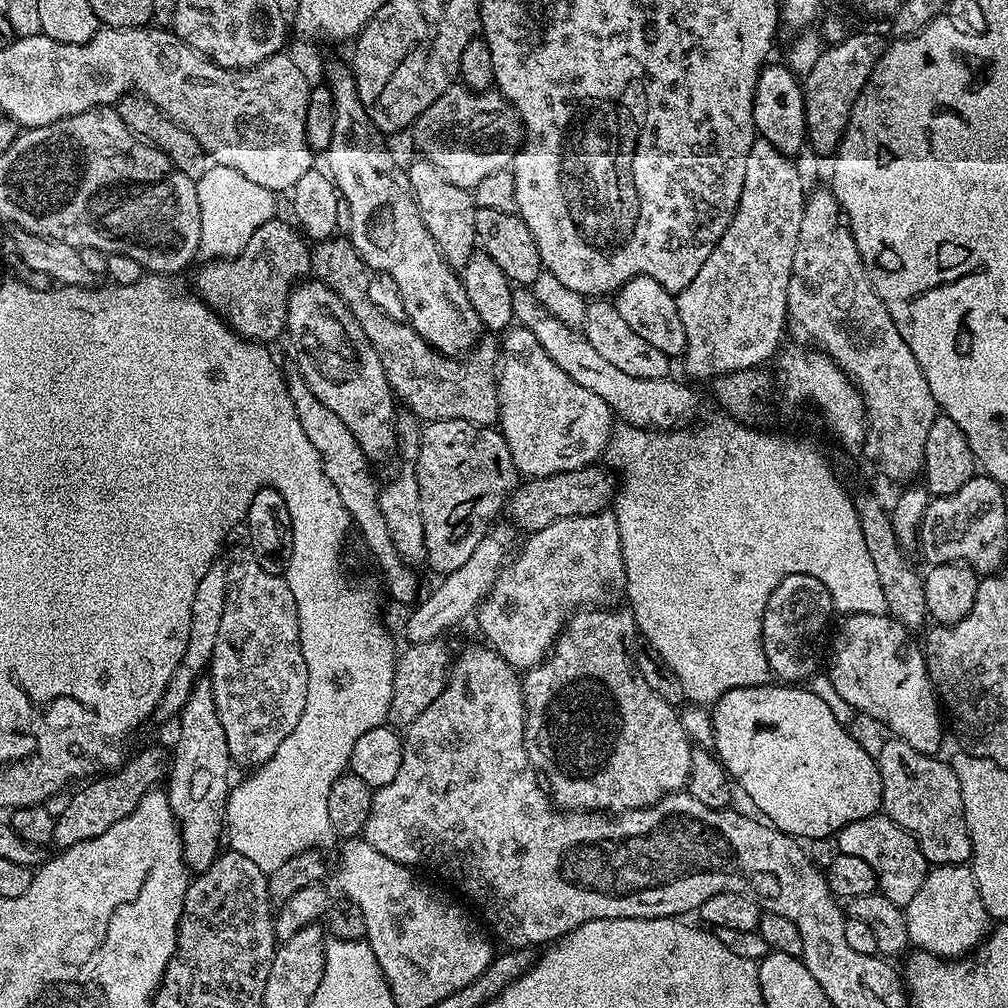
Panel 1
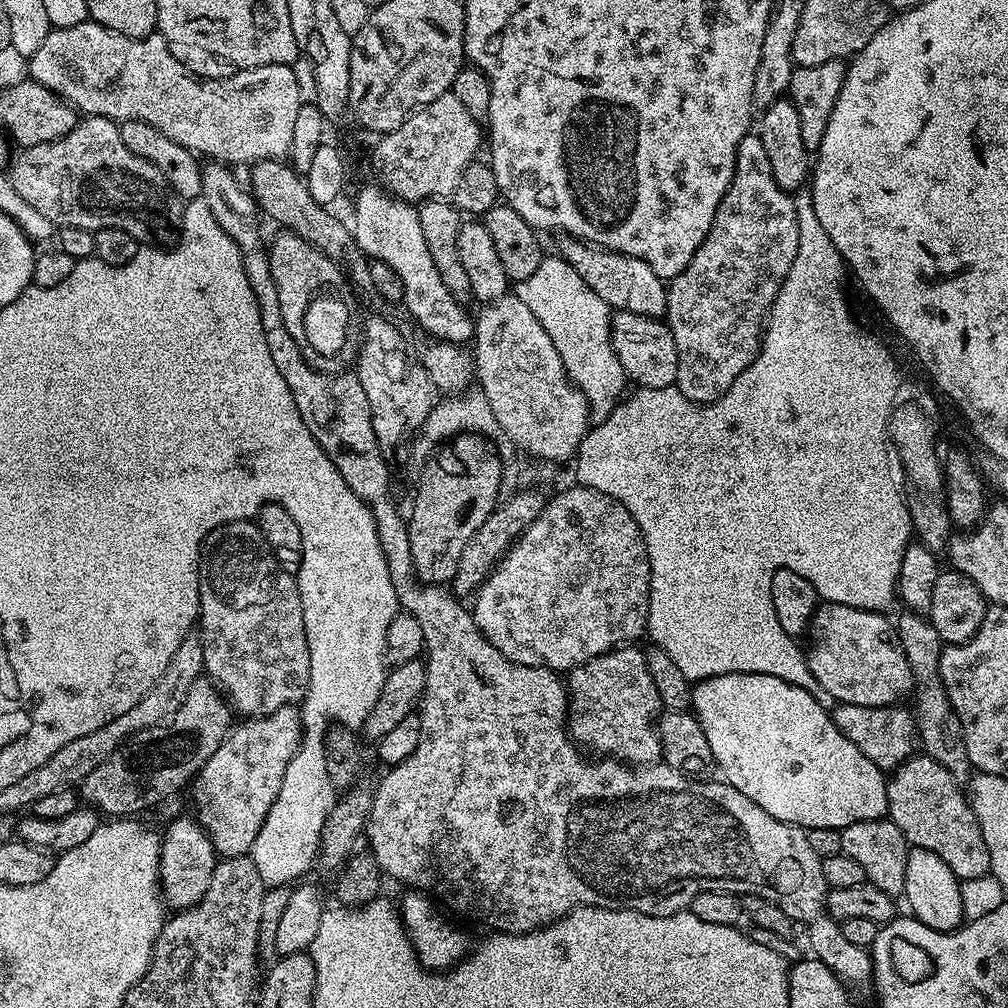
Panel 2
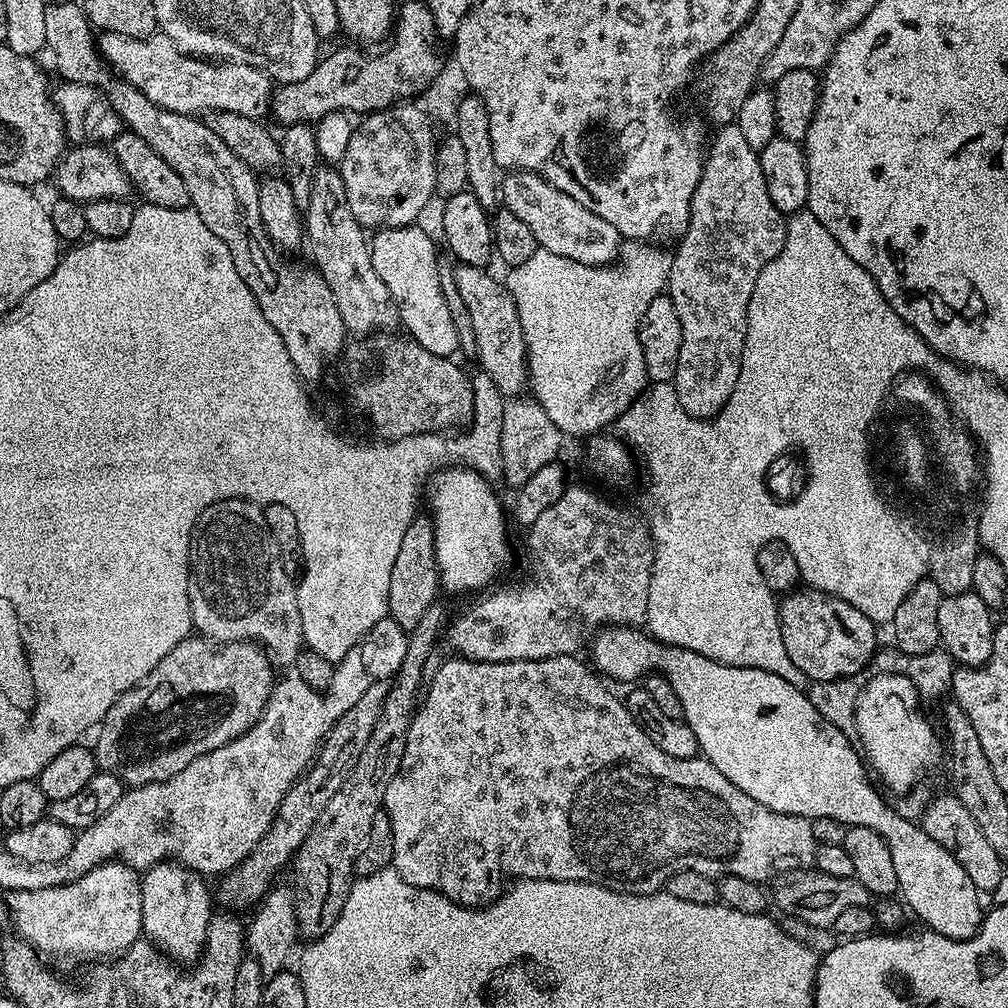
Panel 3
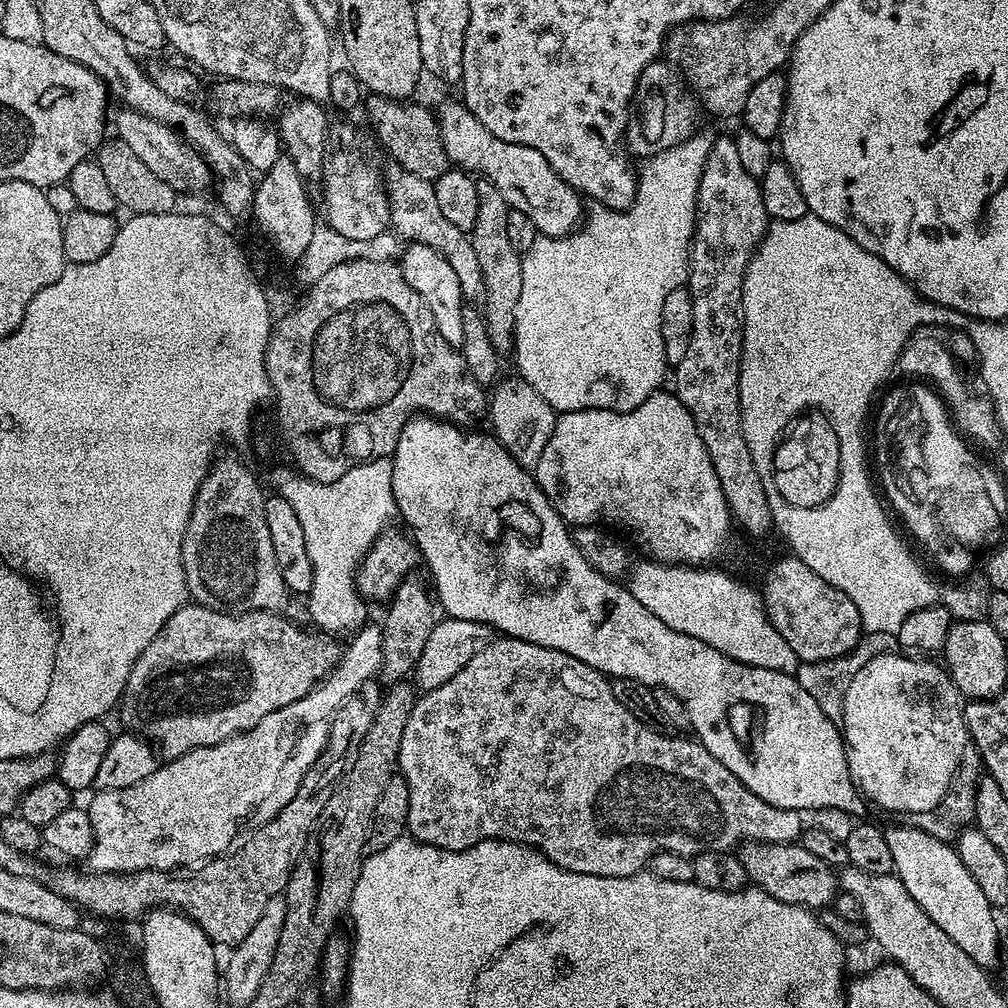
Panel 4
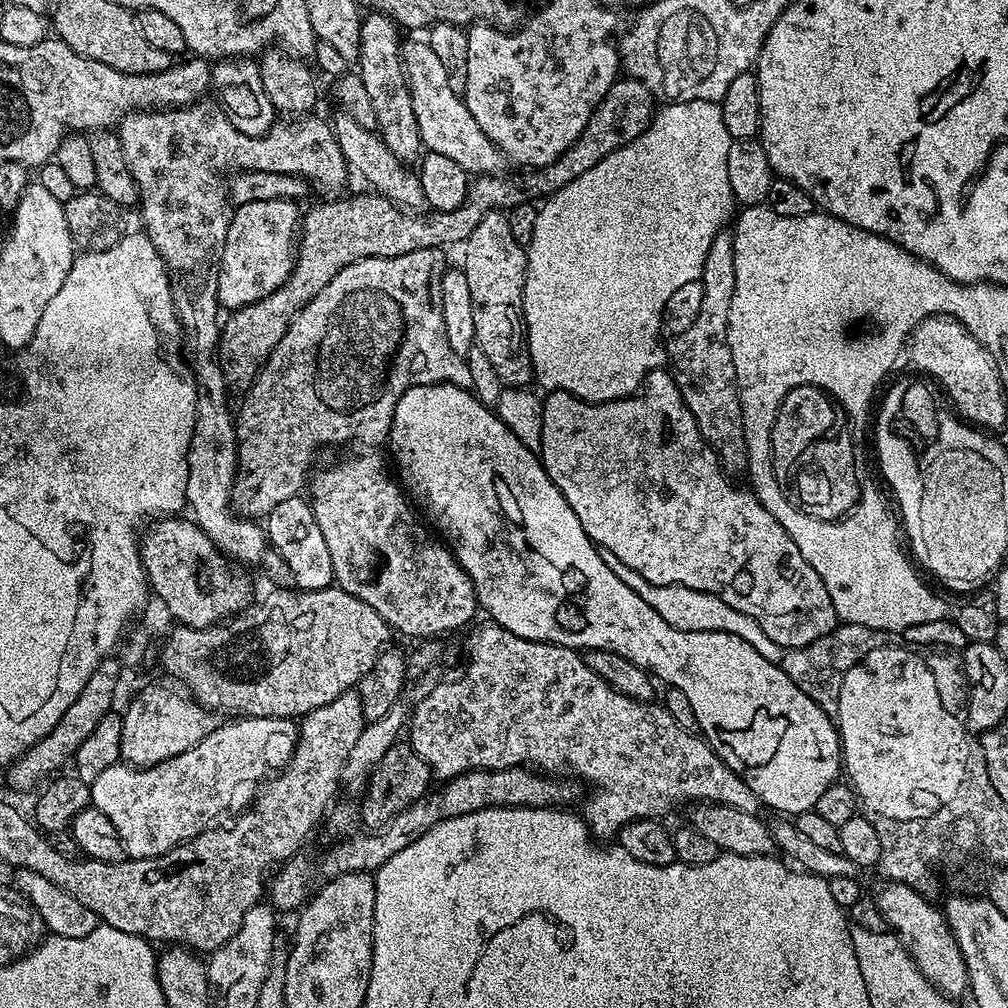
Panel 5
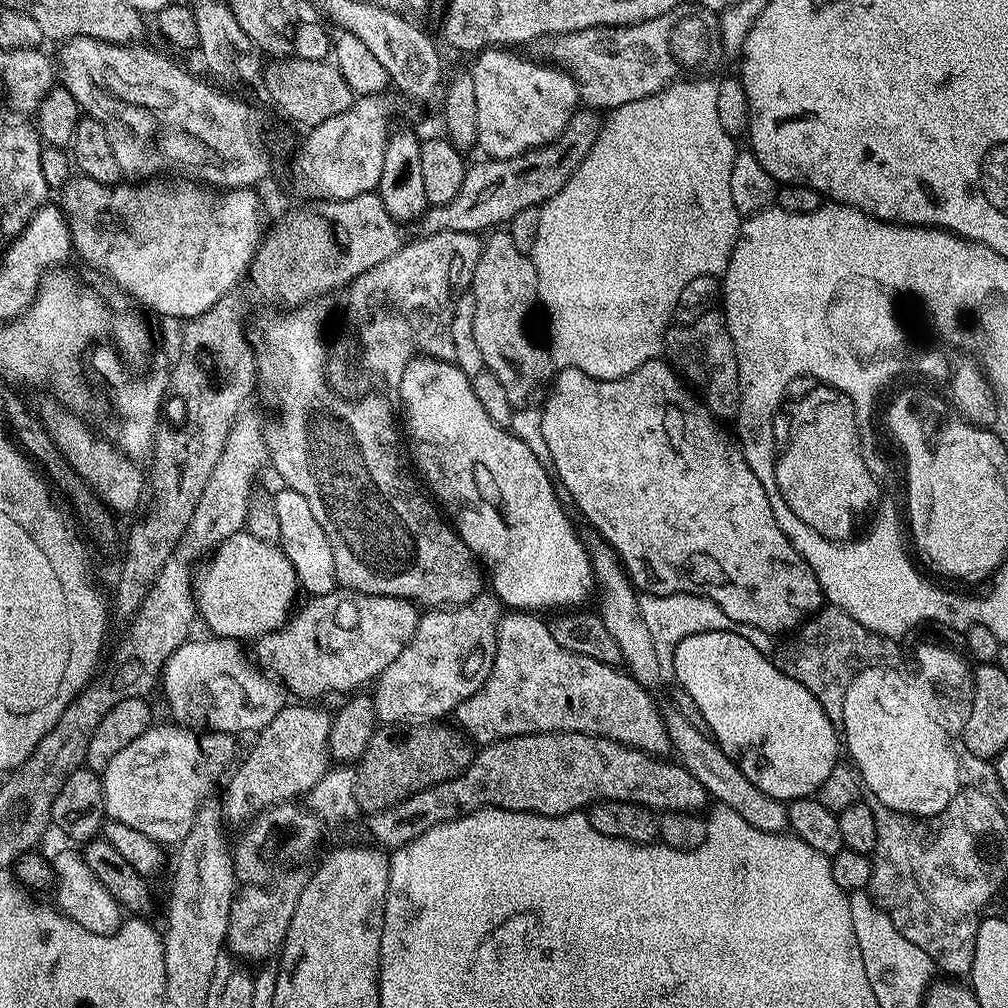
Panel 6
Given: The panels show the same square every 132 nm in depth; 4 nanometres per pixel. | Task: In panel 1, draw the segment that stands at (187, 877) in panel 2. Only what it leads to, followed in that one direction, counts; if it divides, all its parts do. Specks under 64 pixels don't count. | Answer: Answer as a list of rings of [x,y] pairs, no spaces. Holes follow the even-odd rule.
[[[201,678],[194,682],[178,723],[176,749],[172,756],[170,752],[170,767],[166,772],[166,791],[170,810],[174,810],[176,824],[180,827],[184,862],[193,873],[199,874],[205,872],[222,851],[230,791],[228,771],[234,768],[226,730],[222,730],[222,722],[218,722],[211,679]]]

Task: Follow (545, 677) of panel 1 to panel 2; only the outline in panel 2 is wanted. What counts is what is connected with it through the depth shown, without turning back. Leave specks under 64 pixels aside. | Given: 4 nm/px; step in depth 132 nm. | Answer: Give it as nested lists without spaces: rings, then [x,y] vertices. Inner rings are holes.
[[[625,646],[590,658],[567,673],[566,687],[570,693],[566,720],[569,725],[580,724],[576,728],[575,739],[585,749],[588,747],[596,752],[613,752],[617,761],[627,762],[632,766],[651,766],[661,759],[660,733],[654,727],[654,721],[659,717],[662,705],[658,690],[654,690],[654,678],[650,678],[650,670],[641,649]],[[596,724],[605,724],[604,732],[600,732]]]

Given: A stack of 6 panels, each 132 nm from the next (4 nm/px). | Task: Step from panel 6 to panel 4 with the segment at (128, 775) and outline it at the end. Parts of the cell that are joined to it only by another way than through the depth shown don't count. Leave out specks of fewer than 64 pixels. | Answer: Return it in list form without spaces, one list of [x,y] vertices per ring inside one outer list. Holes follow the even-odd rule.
[[[365,623],[349,639],[353,640],[343,649],[336,669],[319,681],[310,694],[298,698],[298,702],[290,702],[290,706],[282,706],[282,710],[266,714],[262,722],[237,736],[214,746],[190,750],[177,760],[161,763],[154,774],[150,774],[150,778],[142,778],[142,782],[134,782],[134,786],[97,791],[96,797],[86,804],[92,823],[92,849],[86,858],[87,871],[122,873],[184,870],[227,853],[233,847],[232,839],[248,823],[261,826],[281,815],[298,794],[302,778],[328,745],[332,717],[351,696],[355,696],[371,681],[368,680],[371,676],[375,677],[380,671],[384,630],[379,623],[372,623]]]

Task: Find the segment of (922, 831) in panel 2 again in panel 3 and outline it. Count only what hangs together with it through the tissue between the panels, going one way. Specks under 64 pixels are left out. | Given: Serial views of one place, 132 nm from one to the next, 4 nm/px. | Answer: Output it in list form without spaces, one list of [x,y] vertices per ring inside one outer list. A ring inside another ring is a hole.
[[[955,794],[948,796],[936,796],[928,804],[928,809],[924,812],[922,827],[938,846],[946,846],[954,858],[958,858],[958,866],[966,870],[966,875],[970,877],[970,882],[974,882],[977,892],[981,894],[990,894],[998,882],[1006,874],[1004,868],[1005,861],[998,854],[994,854],[994,849],[990,847],[990,842],[983,836],[978,822],[974,822],[973,816],[962,806],[962,802]]]

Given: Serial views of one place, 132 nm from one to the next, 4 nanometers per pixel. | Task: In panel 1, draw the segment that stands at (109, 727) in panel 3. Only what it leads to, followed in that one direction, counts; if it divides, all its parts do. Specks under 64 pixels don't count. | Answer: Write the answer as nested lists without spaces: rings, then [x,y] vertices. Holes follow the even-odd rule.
[[[144,748],[137,756],[129,755],[114,772],[101,774],[91,782],[85,783],[68,800],[68,805],[56,816],[56,825],[52,835],[52,844],[63,850],[83,840],[98,838],[114,822],[122,822],[142,802],[142,798],[165,779],[166,756],[156,748]]]

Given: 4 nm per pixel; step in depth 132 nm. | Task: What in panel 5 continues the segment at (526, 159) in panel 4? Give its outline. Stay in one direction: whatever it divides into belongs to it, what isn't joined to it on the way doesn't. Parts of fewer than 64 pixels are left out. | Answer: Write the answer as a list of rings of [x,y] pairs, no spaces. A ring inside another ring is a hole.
[[[405,39],[400,45],[400,57],[404,67],[404,77],[410,90],[410,102],[414,102],[414,118],[418,118],[418,134],[421,145],[428,152],[443,154],[445,158],[451,158],[452,161],[458,162],[458,166],[462,166],[462,170],[466,170],[473,177],[503,173],[505,171],[504,164],[506,165],[504,153],[500,151],[497,144],[490,142],[490,138],[486,138],[486,134],[482,134],[482,126],[478,126],[478,122],[474,122],[474,114],[470,114],[470,110],[464,105],[463,96],[454,94],[454,90],[450,90],[450,78],[446,78],[446,69],[442,67],[438,54],[434,54],[434,50],[430,50],[427,39]]]

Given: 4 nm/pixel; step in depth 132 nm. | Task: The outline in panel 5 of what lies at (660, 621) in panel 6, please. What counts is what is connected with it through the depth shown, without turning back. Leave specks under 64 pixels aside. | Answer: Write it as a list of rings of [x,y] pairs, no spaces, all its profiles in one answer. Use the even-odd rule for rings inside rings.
[[[600,548],[600,557],[602,562],[606,562],[606,566],[610,566],[610,570],[614,570],[614,574],[618,574],[618,578],[622,578],[622,582],[626,582],[626,586],[630,586],[630,590],[634,590],[634,594],[638,594],[638,598],[647,602],[661,618],[666,618],[666,622],[670,622],[670,626],[691,632],[738,634],[738,638],[750,642],[750,646],[754,646],[754,650],[758,650],[758,654],[762,654],[762,658],[775,664],[781,663],[781,653],[774,650],[773,645],[766,642],[763,635],[758,634],[756,623],[746,614],[735,612],[730,606],[726,606],[726,602],[722,602],[722,598],[718,598],[714,594],[690,590],[686,586],[677,584],[657,586],[657,584],[646,582],[646,578],[642,578],[642,574],[638,574],[638,570],[630,570],[630,566],[626,566],[626,562],[621,562],[616,555],[610,554],[610,550],[605,548]]]

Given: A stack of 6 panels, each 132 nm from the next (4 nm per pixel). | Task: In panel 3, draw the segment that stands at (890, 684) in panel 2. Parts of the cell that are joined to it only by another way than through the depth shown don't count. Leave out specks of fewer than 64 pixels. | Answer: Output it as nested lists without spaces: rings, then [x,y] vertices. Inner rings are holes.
[[[807,586],[797,587],[787,593],[780,604],[780,640],[784,643],[783,655],[792,663],[793,669],[804,676],[809,676],[809,681],[841,680],[847,676],[860,676],[869,667],[872,656],[878,649],[876,642],[877,625],[872,623],[862,610],[850,606],[837,596],[829,592],[819,592],[816,588]]]

